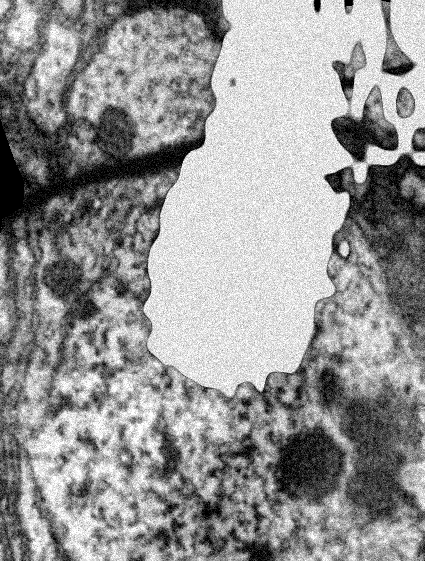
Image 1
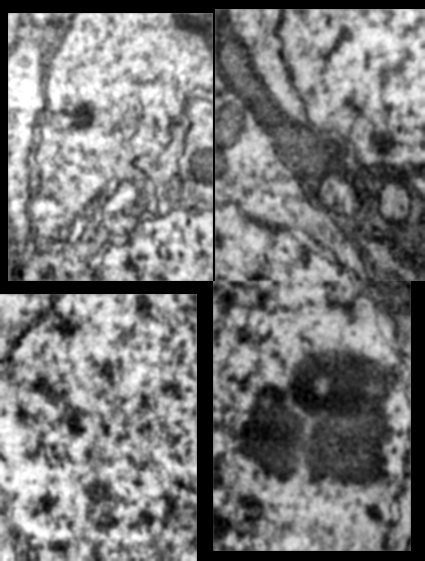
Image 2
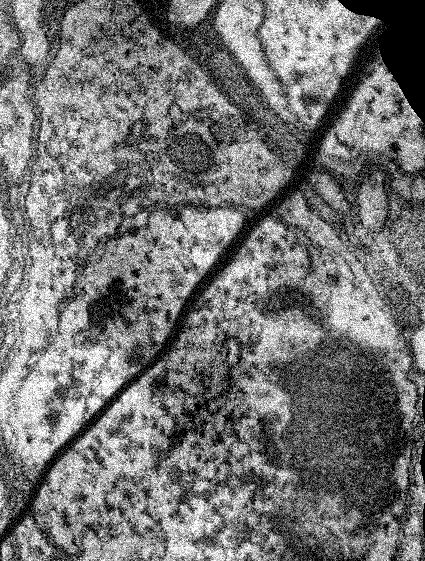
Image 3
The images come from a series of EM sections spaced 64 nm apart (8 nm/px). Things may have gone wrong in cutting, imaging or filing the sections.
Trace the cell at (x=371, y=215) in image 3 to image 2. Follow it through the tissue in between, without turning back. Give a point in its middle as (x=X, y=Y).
(x=395, y=201)

